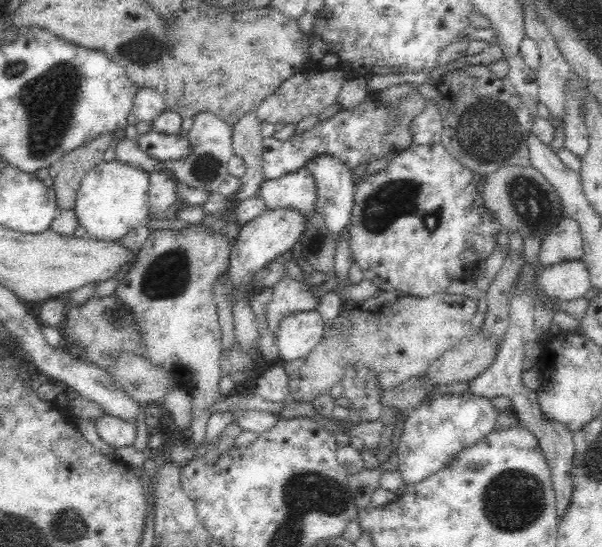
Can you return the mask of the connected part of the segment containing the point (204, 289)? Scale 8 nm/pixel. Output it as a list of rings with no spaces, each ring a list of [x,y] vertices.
[[[193,224],[181,233],[152,231],[114,291],[134,317],[144,343],[144,357],[174,375],[193,396],[189,434],[196,446],[206,439],[211,406],[228,396],[221,394],[218,386],[223,377],[219,365],[222,343],[212,288],[219,275],[227,274],[231,245],[217,231],[208,231],[205,236],[202,226]]]

